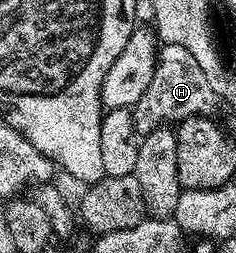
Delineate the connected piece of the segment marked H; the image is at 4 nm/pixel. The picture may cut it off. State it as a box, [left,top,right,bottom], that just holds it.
[133,44,217,136]

